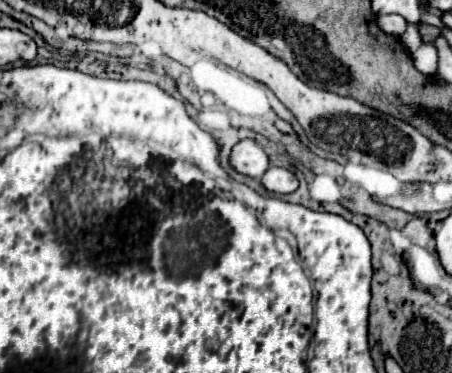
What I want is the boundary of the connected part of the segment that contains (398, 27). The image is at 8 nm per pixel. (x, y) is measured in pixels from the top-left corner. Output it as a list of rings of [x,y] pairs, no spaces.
[[[384,14],[384,16],[378,16],[376,22],[378,22],[380,30],[384,30],[386,34],[396,36],[396,38],[400,38],[406,30],[406,20],[400,14]]]

